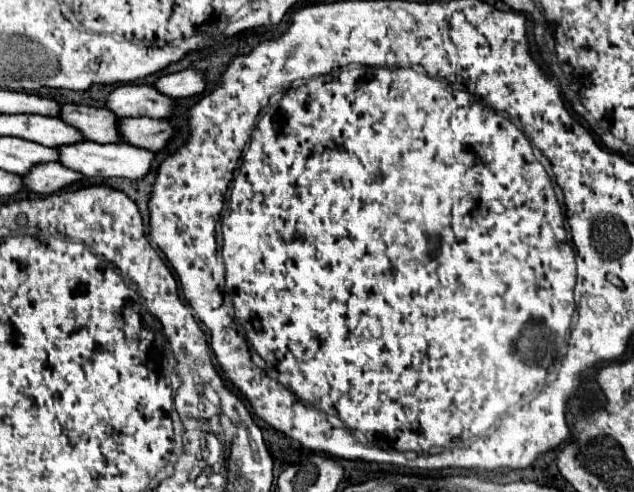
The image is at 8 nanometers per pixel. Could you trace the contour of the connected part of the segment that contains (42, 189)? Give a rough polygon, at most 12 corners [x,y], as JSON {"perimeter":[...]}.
{"perimeter":[[40,163],[24,177],[26,189],[52,195],[84,181],[60,163]]}

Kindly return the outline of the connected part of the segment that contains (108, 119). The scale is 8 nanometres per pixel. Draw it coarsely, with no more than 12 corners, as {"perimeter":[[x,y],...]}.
{"perimeter":[[62,105],[60,119],[88,141],[120,143],[118,115]]}

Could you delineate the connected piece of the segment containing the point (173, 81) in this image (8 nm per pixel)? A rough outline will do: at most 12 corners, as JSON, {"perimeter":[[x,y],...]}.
{"perimeter":[[184,69],[154,85],[170,97],[194,97],[206,89],[206,77]]}

